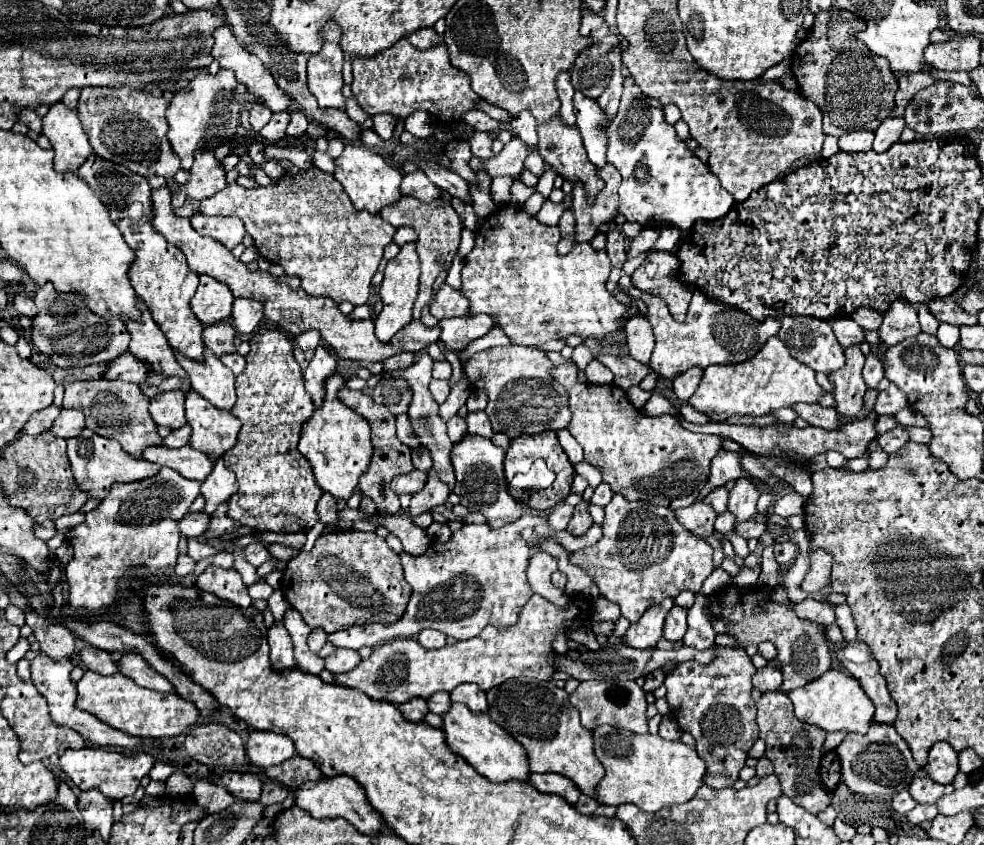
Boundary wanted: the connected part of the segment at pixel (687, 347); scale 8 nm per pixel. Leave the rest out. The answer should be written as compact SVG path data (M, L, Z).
M629 288L625 292L631 298L645 300L645 304L649 308L649 314L645 318L651 322L653 332L655 332L655 340L657 340L649 366L663 378L675 378L675 376L679 376L685 370L695 368L695 366L707 368L711 364L745 362L749 358L753 358L755 352L761 350L771 336L777 336L777 332L779 332L779 322L775 318L769 318L765 322L757 322L749 314L745 314L737 308L709 300L699 290L693 292L693 300L691 300L685 322L677 322L669 314L669 308L661 300L657 300L655 296L645 294L637 288Z

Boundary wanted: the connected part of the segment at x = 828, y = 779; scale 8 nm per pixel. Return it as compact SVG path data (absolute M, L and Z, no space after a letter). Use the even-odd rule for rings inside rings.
M829 752L821 758L821 768L819 768L819 774L821 774L821 782L825 786L825 790L833 792L841 780L841 762L837 760L837 754L835 752Z

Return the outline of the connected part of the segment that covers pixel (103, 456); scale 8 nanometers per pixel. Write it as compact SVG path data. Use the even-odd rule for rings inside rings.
M85 428L77 438L67 440L67 454L71 460L71 468L77 480L77 486L86 492L89 497L103 499L109 492L109 488L115 482L139 482L145 478L157 476L161 470L159 464L147 462L147 460L137 460L131 454L127 454L121 444L113 438L103 438Z

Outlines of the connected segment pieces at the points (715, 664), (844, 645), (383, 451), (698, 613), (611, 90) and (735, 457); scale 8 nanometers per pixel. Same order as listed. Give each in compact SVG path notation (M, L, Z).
M721 648L719 656L707 664L701 666L697 662L683 662L673 670L673 676L665 678L667 688L667 702L671 708L671 714L681 724L683 732L689 732L695 738L695 750L707 764L707 776L705 784L711 788L727 788L733 786L733 782L739 778L739 770L745 766L747 750L755 744L759 738L759 728L755 724L755 700L751 696L751 676L755 674L755 666L751 658L741 648Z
M843 640L841 644L835 644L835 654L837 660L853 678L859 680L861 688L869 694L869 698L875 704L875 722L877 724L893 724L897 718L897 706L893 704L885 678L879 672L879 662L875 660L873 652L869 650L867 644L863 642L847 642Z
M343 386L339 392L337 392L339 400L349 406L351 410L355 410L357 414L361 414L369 426L371 426L371 442L373 442L373 458L371 458L371 466L369 466L369 472L365 472L365 476L361 476L361 484L359 484L359 490L369 496L375 504L377 504L377 510L381 516L395 516L401 506L399 506L399 496L389 488L393 476L399 476L399 474L407 474L413 470L413 464L411 464L411 448L405 448L405 444L401 444L395 436L395 416L389 412L389 408L369 400L369 396L357 392L357 390L349 390L347 386Z
M700 592L695 593L695 604L691 606L687 614L687 634L683 638L685 646L693 646L697 650L707 650L715 644L715 630L711 626L711 620L705 616L705 600L707 597Z
M615 48L609 54L609 60L613 60L613 76L611 76L609 88L597 98L597 104L603 110L605 120L611 120L617 114L619 98L621 98L621 80L623 80L623 76L621 76L621 54L619 54L619 48Z
M721 450L711 464L711 476L709 482L705 484L705 488L699 492L699 500L703 500L711 490L725 486L729 480L737 480L737 476L741 476L743 468L741 468L741 454L735 452L725 452Z

